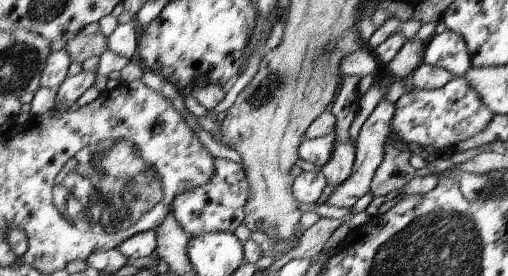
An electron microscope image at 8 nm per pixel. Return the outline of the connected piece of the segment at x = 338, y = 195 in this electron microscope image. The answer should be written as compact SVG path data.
M383 95L380 101L374 106L372 113L364 120L360 128L358 137L355 141L355 160L352 166L350 176L346 178L343 184L332 190L329 198L325 201L335 207L351 207L357 200L369 192L369 185L376 171L376 168L382 163L385 154L385 141L389 138L391 131L391 121L395 112L394 103L388 102Z

